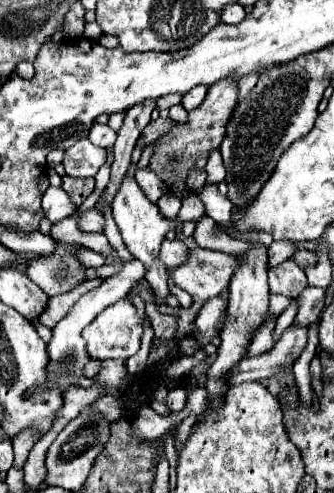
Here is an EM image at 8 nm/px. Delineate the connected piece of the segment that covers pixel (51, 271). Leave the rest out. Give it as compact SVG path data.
M60 243L56 253L40 255L30 263L28 277L50 297L70 291L84 281L84 265L74 257L74 249L76 245Z

